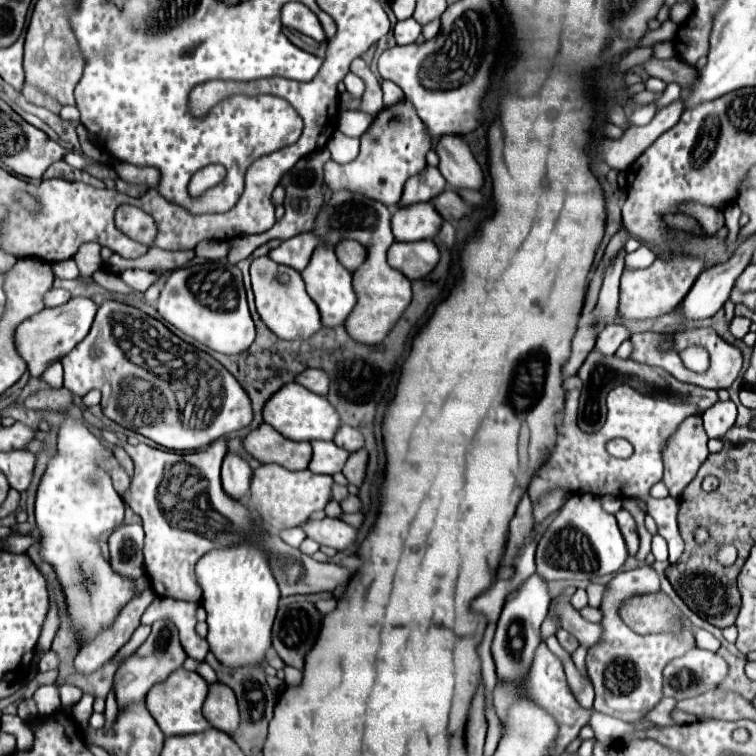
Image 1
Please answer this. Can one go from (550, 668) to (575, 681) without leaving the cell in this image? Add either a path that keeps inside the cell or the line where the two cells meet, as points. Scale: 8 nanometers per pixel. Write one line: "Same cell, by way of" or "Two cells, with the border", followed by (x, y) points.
Two cells, with the border (545, 642), (552, 650), (552, 653), (561, 660), (571, 694), (575, 696), (583, 708), (591, 712)

